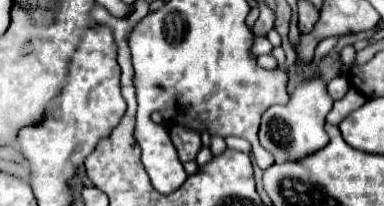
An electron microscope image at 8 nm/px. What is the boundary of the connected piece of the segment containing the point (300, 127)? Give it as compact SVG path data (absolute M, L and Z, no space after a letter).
M312 79L296 87L286 105L274 105L262 115L262 125L258 131L260 145L272 153L274 163L298 161L308 157L328 145L328 133L324 131L324 119L332 109L332 99L326 93L322 79Z

